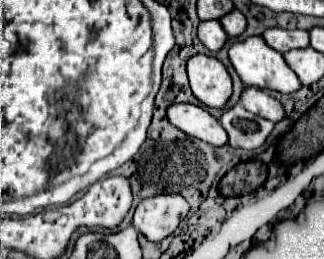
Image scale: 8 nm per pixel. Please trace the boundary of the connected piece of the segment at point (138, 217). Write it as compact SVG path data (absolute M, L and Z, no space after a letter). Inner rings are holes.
M165 193L157 197L143 199L133 215L133 227L147 241L159 243L165 237L173 235L181 219L189 213L189 203L179 193Z

